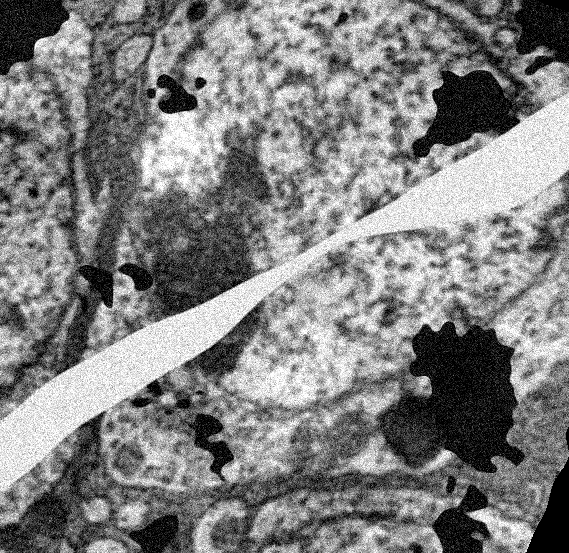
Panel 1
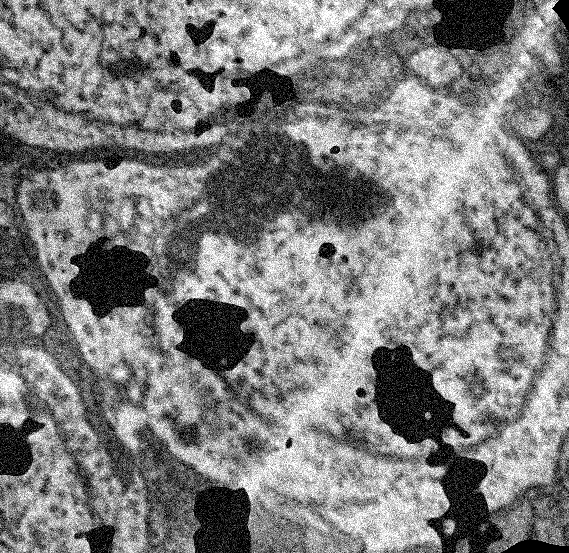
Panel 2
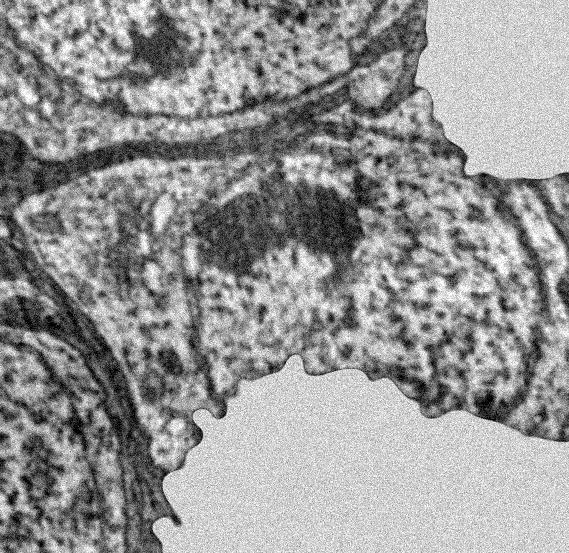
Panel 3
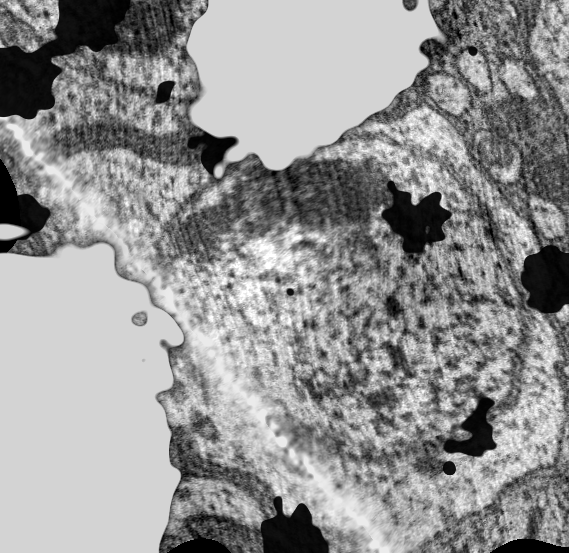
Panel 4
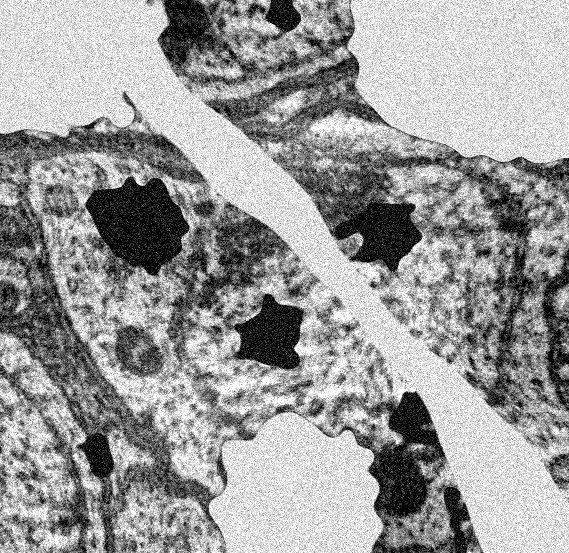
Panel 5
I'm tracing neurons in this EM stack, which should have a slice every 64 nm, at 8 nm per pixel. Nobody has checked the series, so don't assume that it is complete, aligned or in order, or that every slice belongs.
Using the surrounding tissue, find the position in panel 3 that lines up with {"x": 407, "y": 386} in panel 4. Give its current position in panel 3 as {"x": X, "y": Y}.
{"x": 420, "y": 367}

